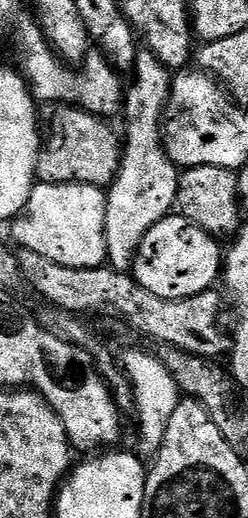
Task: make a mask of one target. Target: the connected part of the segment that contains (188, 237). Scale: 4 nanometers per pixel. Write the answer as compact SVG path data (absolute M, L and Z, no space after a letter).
M170 213L160 219L142 237L132 261L130 274L142 285L150 289L154 297L163 299L185 299L203 291L211 291L222 275L222 247L215 238L207 235L198 225L180 215Z

